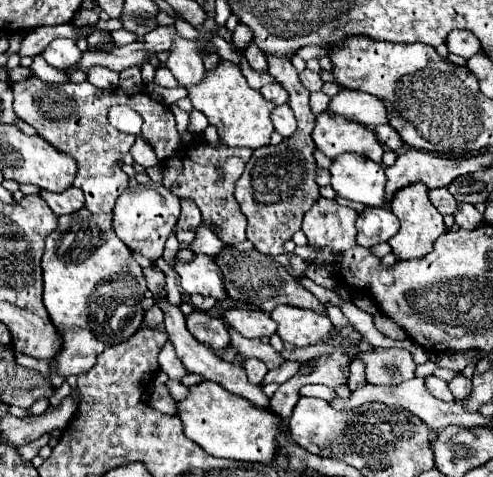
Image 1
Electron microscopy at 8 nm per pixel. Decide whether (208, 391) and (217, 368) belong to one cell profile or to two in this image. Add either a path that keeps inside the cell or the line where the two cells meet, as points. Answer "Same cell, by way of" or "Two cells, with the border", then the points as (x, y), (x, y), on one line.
Two cells, with the border (205, 380), (214, 381), (227, 389), (227, 391), (240, 395), (255, 405), (262, 408), (270, 408)

